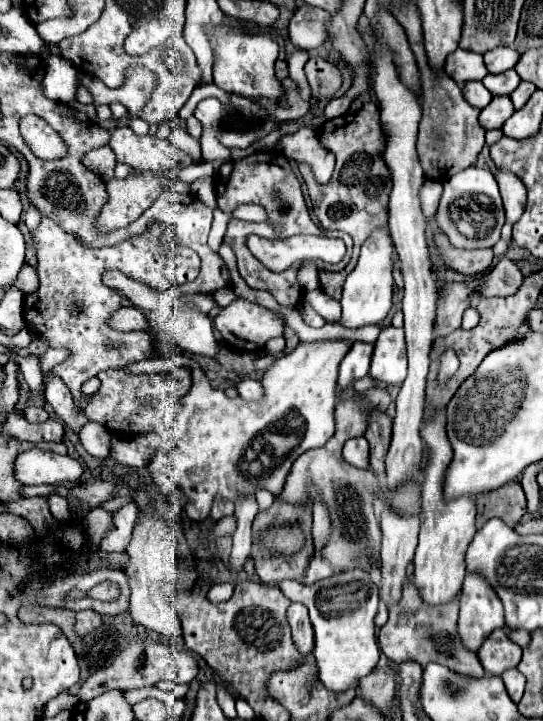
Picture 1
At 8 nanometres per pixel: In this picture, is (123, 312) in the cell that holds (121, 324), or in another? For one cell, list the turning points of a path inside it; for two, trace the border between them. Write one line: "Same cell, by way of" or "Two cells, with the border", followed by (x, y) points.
Same cell, by way of (125, 318)

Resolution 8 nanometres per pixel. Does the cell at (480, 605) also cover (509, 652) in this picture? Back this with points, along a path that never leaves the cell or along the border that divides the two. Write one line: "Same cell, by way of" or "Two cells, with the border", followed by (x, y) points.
Two cells, with the border (477, 652), (477, 650), (482, 646), (482, 643), (488, 638), (488, 635), (490, 635), (492, 631), (495, 631), (499, 628), (504, 628)

